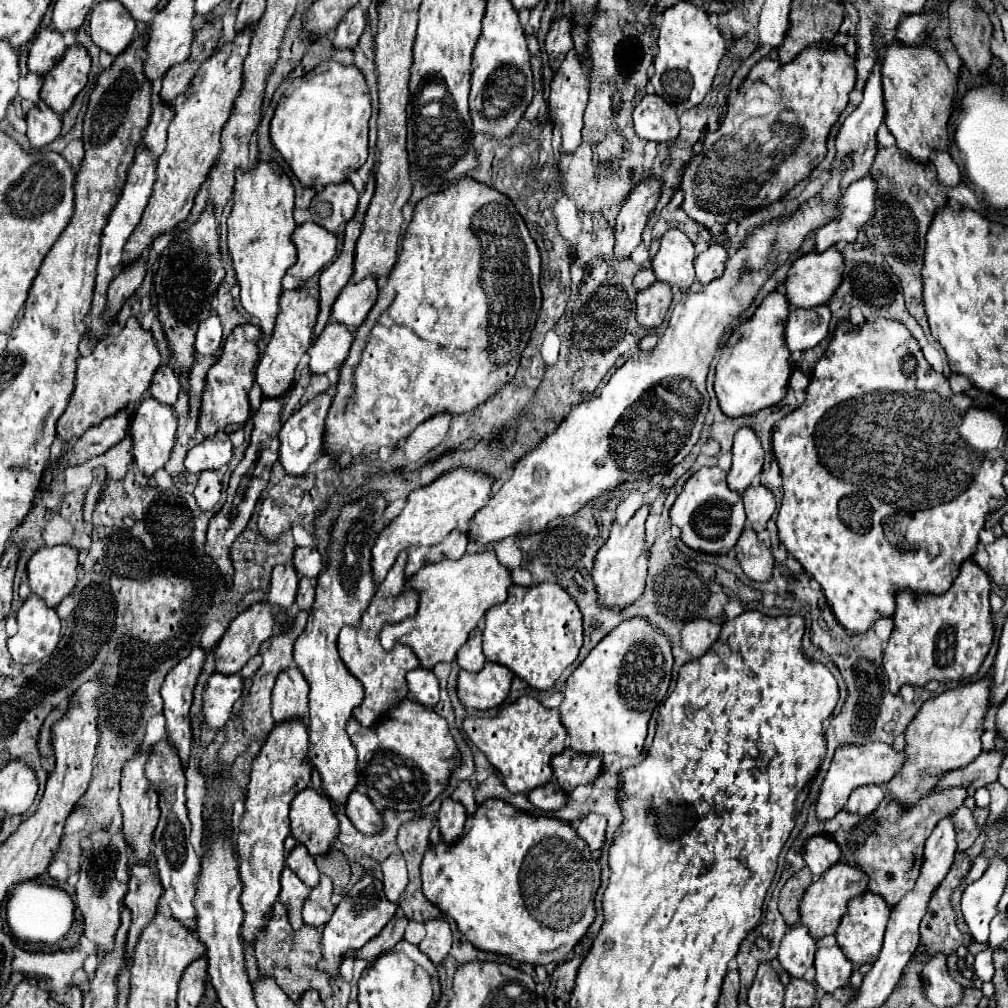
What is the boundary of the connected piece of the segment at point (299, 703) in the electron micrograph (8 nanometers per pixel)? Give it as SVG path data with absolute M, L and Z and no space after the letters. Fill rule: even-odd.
M297 667L285 669L273 687L273 719L279 723L289 717L305 717L307 721L307 693L309 687L303 673L299 673Z

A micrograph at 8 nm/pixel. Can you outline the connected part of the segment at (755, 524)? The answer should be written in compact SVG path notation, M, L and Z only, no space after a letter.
M763 485L749 487L743 493L743 503L745 503L749 525L757 533L765 531L765 525L767 525L767 521L771 519L773 511L775 511L775 497L773 497L773 493L769 489L765 489Z

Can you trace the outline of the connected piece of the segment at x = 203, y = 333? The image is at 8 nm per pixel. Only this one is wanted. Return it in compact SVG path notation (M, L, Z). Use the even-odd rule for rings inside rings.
M213 313L211 317L207 317L207 321L203 321L203 325L199 325L195 351L201 355L213 355L221 347L221 341L223 341L223 327L219 315Z

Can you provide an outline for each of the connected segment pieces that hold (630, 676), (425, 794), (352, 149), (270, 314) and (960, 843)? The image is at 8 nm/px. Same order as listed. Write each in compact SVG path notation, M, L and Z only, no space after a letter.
M645 617L627 619L621 625L617 625L595 649L591 649L587 659L567 679L567 689L563 691L565 699L559 711L561 721L569 733L569 747L577 753L589 755L619 753L625 757L639 757L647 737L647 723L651 719L651 713L667 695L671 667L673 667L671 643L663 631L651 625Z
M405 697L371 727L363 727L355 721L355 717L351 717L347 723L347 733L357 749L359 785L357 791L347 799L345 813L351 823L367 835L377 833L383 827L381 813L373 805L379 809L419 811L445 789L451 771L461 761L447 721L435 711L411 701L411 697Z
M335 61L325 63L325 71L309 71L297 77L281 101L277 103L275 117L271 119L271 143L281 153L285 163L303 187L325 187L331 183L343 183L353 171L367 161L367 123L371 117L371 99L367 83L355 65L341 65Z
M259 163L257 169L245 173L237 169L233 209L227 221L227 247L241 287L241 305L261 329L259 353L271 339L273 323L279 315L281 279L297 261L297 249L291 243L291 233L295 229L293 207L293 185L277 163Z
M959 807L955 813L955 829L957 829L957 851L973 845L975 837L981 833L981 827L975 825L973 813L967 807Z

